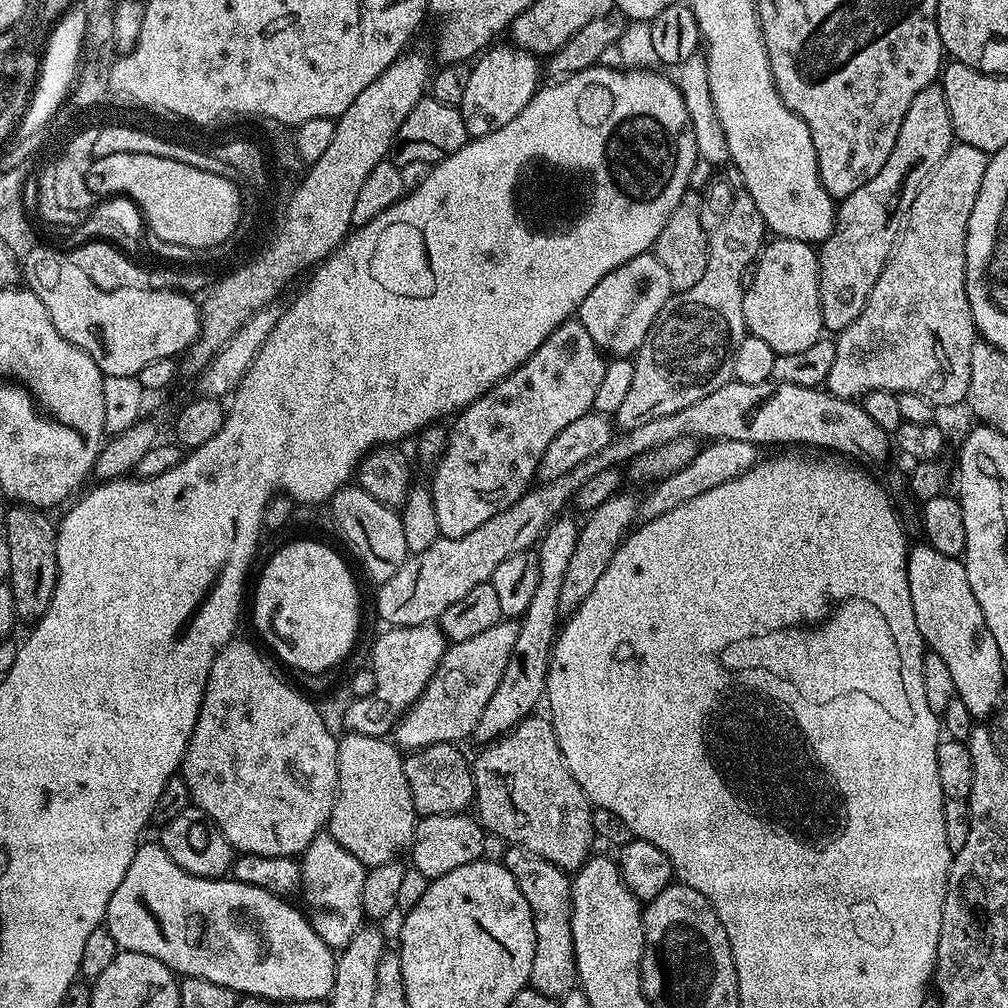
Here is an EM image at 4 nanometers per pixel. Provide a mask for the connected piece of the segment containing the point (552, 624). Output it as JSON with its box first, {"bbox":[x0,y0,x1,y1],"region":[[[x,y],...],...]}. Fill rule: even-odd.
{"bbox":[473,514,579,744],"region":[[[564,514],[548,525],[538,541],[535,549],[538,558],[538,586],[534,589],[534,598],[530,598],[530,606],[526,606],[524,615],[519,617],[520,633],[514,641],[514,650],[510,650],[510,662],[506,664],[498,687],[484,707],[473,732],[473,739],[477,739],[480,744],[492,743],[512,731],[535,711],[534,706],[538,700],[543,699],[552,645],[562,620],[558,610],[558,593],[566,579],[566,569],[570,567],[570,558],[574,555],[579,533],[577,521],[572,521],[568,514]]]}

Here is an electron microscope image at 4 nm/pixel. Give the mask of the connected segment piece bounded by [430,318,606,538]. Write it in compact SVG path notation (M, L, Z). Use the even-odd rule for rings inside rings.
M573 318L555 328L550 338L546 338L546 342L542 342L542 346L538 346L538 350L534 350L518 370L499 380L489 392L482 394L482 398L451 421L452 432L450 428L444 450L435 461L436 469L430 483L441 537L462 538L462 534L478 530L482 522L494 518L494 514L502 514L506 506L514 506L514 502L533 487L546 446L550 446L550 442L554 442L554 438L558 438L574 418L582 418L593 411L594 394L598 394L598 385L602 383L605 363L605 353L590 338L579 318Z

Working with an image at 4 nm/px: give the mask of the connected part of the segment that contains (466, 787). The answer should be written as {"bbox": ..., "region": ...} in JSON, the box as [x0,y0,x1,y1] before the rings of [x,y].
{"bbox":[404,743,476,817],"region":[[[455,743],[428,745],[404,756],[406,782],[410,782],[410,798],[414,798],[417,817],[464,812],[473,803],[476,784],[472,781],[472,764],[459,752]]]}

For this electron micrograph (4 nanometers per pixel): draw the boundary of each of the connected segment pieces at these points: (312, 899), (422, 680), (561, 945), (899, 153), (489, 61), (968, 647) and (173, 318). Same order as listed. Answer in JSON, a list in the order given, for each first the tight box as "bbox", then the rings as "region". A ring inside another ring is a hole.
[{"bbox":[300,830,366,950],"region":[[[325,830],[318,833],[310,842],[310,846],[304,849],[300,860],[300,875],[302,877],[302,893],[308,899],[308,904],[313,908],[310,919],[318,938],[326,942],[333,950],[342,950],[354,938],[354,934],[365,923],[366,917],[362,906],[362,884],[366,882],[366,869],[346,846],[342,846],[332,837],[331,832]]]},{"bbox":[343,623,446,737],"region":[[[439,623],[418,626],[392,626],[376,640],[372,648],[370,667],[377,679],[372,694],[351,701],[348,709],[343,709],[343,727],[348,732],[367,736],[387,737],[395,729],[397,721],[426,690],[440,659],[444,657],[446,641]]]},{"bbox":[502,846,577,998],"region":[[[508,846],[503,849],[502,863],[510,874],[514,874],[514,882],[518,882],[518,890],[530,902],[530,914],[534,918],[534,966],[530,966],[530,986],[544,996],[562,998],[577,987],[576,959],[574,958],[574,938],[572,937],[572,882],[569,873],[554,866],[546,858],[524,848]]]},{"bbox":[819,83,954,334],"region":[[[939,83],[926,86],[926,90],[918,90],[914,102],[910,102],[910,110],[906,110],[906,118],[902,118],[902,126],[898,130],[898,139],[894,142],[894,150],[890,150],[890,158],[886,158],[886,166],[866,182],[866,186],[858,186],[854,194],[839,201],[836,210],[836,225],[819,245],[820,258],[820,301],[822,302],[822,318],[825,329],[829,333],[838,334],[866,306],[866,298],[870,298],[870,290],[874,290],[874,282],[878,282],[878,274],[892,257],[896,241],[900,239],[904,224],[910,214],[910,206],[914,206],[914,198],[918,198],[918,190],[930,178],[930,174],[942,162],[944,155],[952,149],[954,133],[950,122],[950,110],[946,106],[946,94]]]},{"bbox":[458,42,541,137],"region":[[[511,42],[497,43],[489,47],[472,64],[470,82],[466,85],[466,94],[462,94],[462,102],[458,105],[462,114],[462,122],[466,126],[469,137],[485,136],[518,118],[522,106],[530,102],[537,88],[541,87],[540,68],[537,57]]]},{"bbox":[908,542,1006,718],"region":[[[920,542],[917,548],[915,545],[908,550],[908,581],[918,630],[925,645],[950,669],[956,699],[966,705],[974,718],[991,717],[1005,695],[1006,661],[998,650],[998,642],[994,642],[994,634],[990,634],[990,626],[986,626],[974,590],[970,590],[963,559],[938,554],[928,543]]]},{"bbox":[22,246,200,377],"region":[[[37,246],[22,257],[22,280],[46,306],[54,330],[90,354],[105,376],[139,377],[146,362],[179,357],[200,335],[200,309],[191,295],[159,288],[153,292],[96,292],[84,272],[64,260],[64,253],[56,256],[56,246]]]}]

